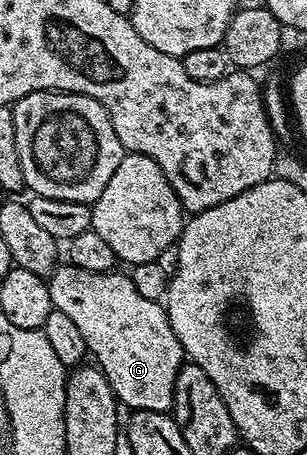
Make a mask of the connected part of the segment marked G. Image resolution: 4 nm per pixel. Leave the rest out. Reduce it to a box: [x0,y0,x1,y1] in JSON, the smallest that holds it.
[48,266,184,412]

